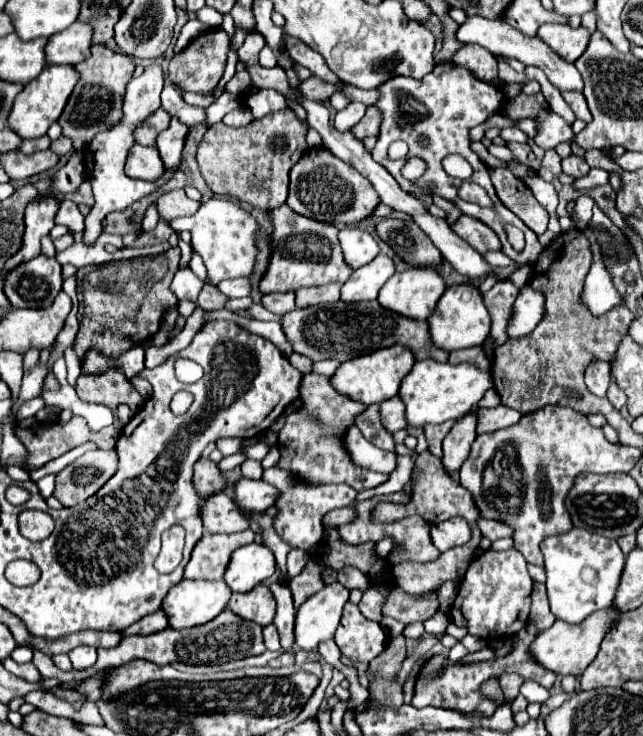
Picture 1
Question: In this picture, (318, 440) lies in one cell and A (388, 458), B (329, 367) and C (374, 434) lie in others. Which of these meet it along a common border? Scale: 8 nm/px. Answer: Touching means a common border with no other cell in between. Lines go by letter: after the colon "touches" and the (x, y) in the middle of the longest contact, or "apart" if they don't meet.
A: touches (352, 458)
B: touches (321, 374)
C: touches (359, 415)

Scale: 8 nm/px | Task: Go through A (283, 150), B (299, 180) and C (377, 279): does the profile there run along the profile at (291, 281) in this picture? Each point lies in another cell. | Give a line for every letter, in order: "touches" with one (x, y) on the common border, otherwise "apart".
A: touches (278, 206)
B: touches (306, 216)
C: touches (349, 277)

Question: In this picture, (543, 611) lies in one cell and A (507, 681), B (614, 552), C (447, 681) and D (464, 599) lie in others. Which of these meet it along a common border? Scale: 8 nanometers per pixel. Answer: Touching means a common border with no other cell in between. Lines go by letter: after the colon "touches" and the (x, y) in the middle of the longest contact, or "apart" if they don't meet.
A: apart
B: touches (549, 602)
C: touches (534, 625)
D: touches (531, 601)

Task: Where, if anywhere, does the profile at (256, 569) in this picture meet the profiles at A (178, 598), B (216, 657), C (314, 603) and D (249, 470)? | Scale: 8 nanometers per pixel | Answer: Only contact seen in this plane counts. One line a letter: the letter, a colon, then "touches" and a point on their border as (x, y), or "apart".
A: touches (228, 586)
B: apart
C: apart
D: apart

